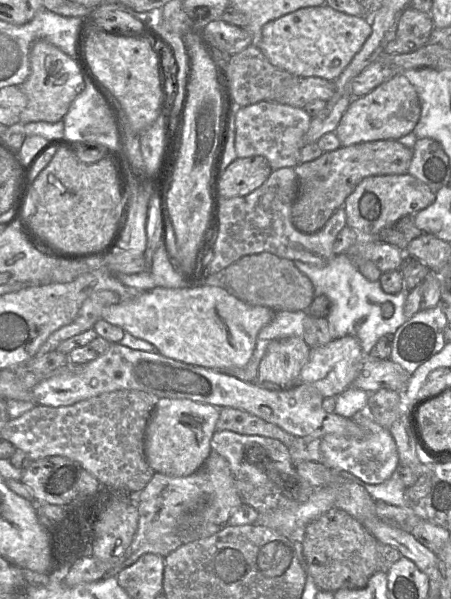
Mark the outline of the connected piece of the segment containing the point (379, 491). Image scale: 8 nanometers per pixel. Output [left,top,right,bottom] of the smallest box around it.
[353,470,422,513]

